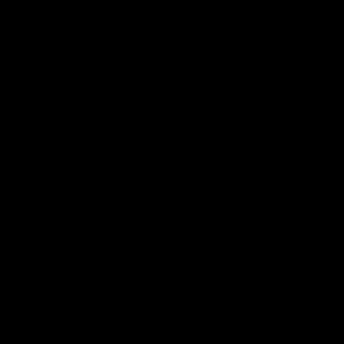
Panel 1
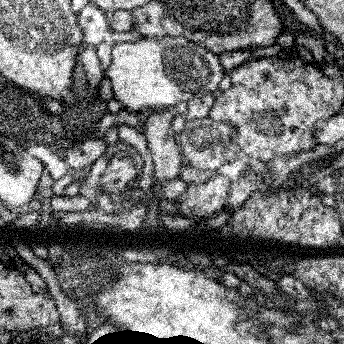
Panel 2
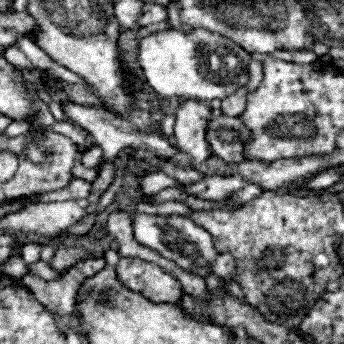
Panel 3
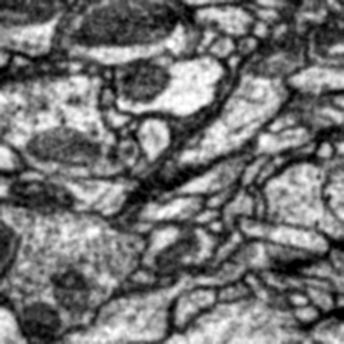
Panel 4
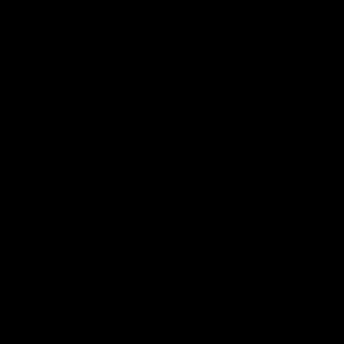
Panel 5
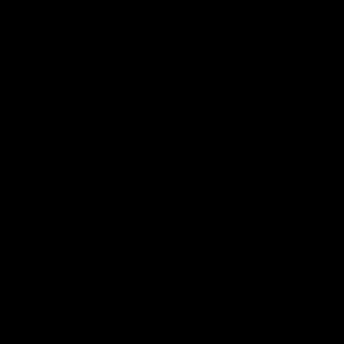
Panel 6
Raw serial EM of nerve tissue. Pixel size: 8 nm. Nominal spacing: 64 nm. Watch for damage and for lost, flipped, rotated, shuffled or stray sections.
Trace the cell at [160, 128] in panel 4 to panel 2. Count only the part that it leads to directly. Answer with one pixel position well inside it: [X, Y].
[160, 132]

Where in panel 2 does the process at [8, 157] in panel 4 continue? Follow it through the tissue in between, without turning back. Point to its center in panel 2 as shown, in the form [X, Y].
[330, 131]

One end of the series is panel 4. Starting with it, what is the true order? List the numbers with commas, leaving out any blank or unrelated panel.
4, 3, 2

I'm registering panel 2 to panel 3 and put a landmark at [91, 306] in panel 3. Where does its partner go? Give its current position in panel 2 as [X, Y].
[82, 278]

